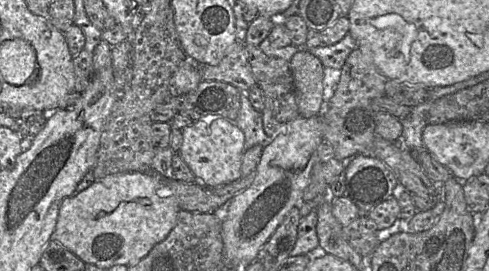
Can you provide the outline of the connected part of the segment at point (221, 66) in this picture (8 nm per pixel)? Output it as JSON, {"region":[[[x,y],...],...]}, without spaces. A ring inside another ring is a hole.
{"region":[[[234,42],[218,65],[202,65],[200,74],[204,81],[228,83],[240,91],[248,91],[256,85],[242,42]]]}

